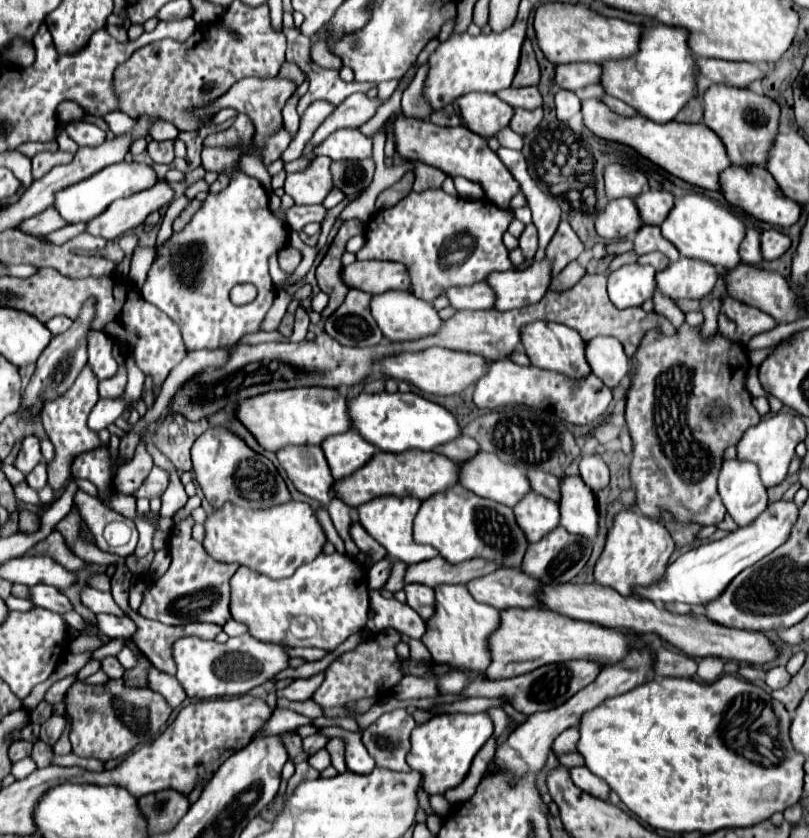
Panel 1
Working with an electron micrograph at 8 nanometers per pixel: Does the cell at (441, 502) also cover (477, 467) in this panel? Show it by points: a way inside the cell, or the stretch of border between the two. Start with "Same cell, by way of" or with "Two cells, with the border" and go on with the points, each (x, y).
Two cells, with the border (459, 484), (480, 497), (498, 501), (498, 503), (503, 503), (512, 508)

